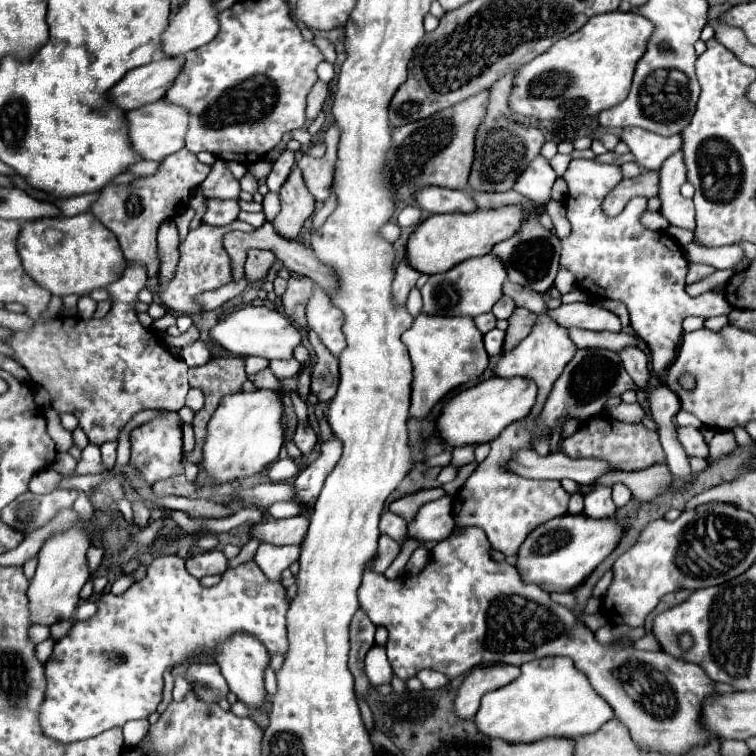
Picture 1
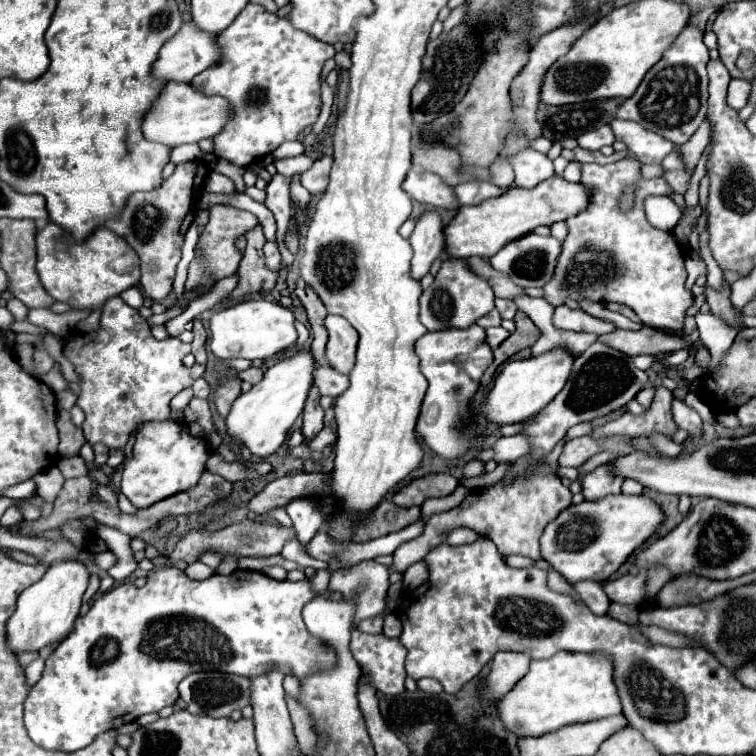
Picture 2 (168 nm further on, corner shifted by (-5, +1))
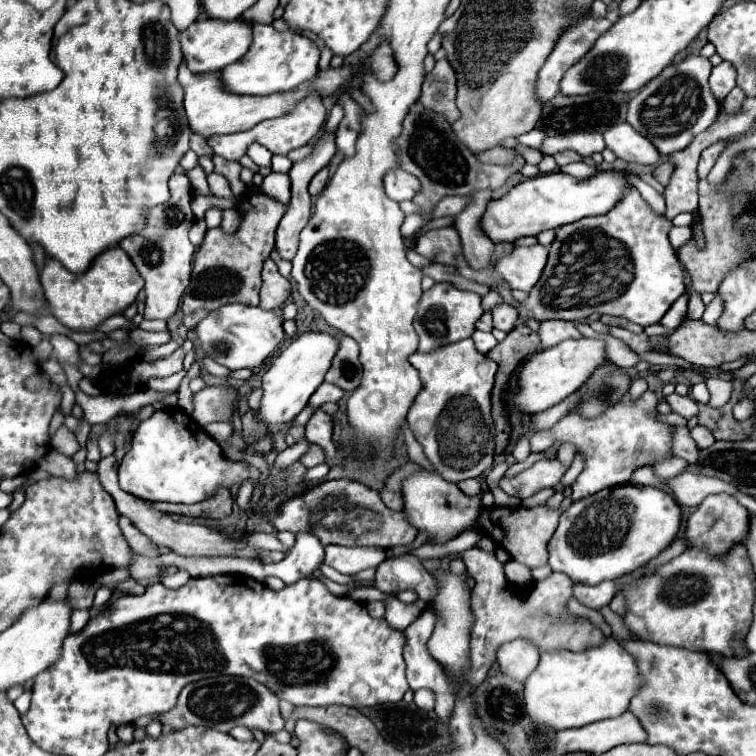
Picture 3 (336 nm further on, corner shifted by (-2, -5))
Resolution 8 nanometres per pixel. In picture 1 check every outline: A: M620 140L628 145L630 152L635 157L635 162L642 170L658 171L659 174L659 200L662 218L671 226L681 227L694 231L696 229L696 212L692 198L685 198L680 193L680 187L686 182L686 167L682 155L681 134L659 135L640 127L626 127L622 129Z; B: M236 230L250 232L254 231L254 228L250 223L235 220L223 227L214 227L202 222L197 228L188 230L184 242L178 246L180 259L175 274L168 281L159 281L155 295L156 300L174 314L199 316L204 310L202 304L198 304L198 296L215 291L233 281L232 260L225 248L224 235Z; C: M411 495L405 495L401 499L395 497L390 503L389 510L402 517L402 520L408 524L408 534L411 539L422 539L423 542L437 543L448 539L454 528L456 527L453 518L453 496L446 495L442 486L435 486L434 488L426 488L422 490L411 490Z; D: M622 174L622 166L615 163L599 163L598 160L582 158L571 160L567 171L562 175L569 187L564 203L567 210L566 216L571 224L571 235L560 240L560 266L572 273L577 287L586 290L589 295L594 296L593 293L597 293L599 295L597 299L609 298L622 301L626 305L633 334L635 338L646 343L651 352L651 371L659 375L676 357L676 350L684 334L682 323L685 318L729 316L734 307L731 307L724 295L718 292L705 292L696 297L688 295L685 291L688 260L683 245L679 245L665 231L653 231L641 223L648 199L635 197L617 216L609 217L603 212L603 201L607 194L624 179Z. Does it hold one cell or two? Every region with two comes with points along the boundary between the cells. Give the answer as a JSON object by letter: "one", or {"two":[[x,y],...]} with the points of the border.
{"A":{"two":[[681,150],[669,156],[660,165],[658,170]]},"B":"one","C":{"two":[[445,495],[426,501],[418,509],[413,519],[407,523]]},"D":"one"}

